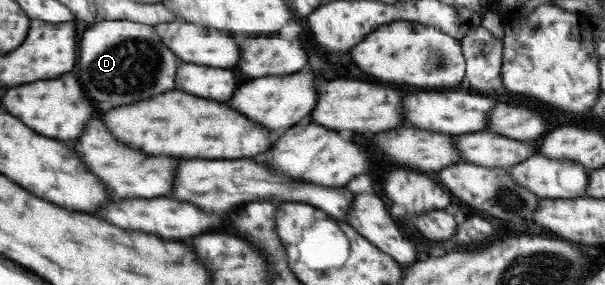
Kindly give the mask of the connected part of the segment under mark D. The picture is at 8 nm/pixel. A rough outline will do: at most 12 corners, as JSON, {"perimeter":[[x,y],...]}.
{"perimeter":[[151,25],[83,31],[77,79],[99,109],[173,89],[175,55]]}

